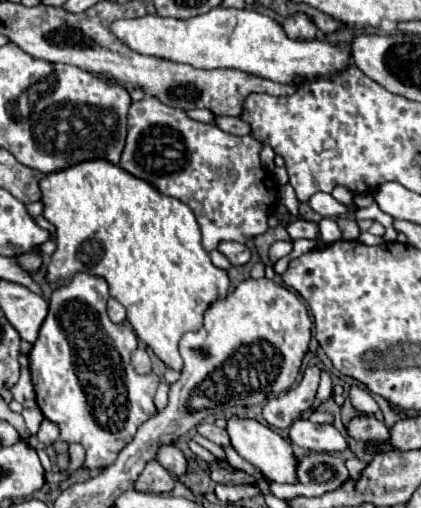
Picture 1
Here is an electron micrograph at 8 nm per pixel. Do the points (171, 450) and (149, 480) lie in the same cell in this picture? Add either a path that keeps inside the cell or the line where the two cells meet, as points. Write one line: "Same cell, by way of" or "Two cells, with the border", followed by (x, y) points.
Two cells, with the border (155, 460), (158, 461), (158, 463), (160, 463), (160, 465), (162, 465), (164, 469), (167, 469), (173, 476), (175, 476), (176, 479)

